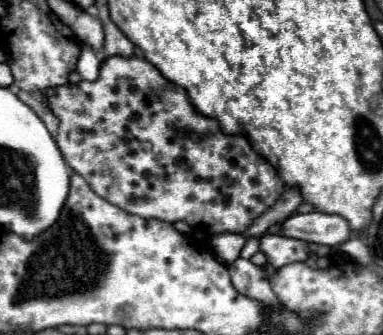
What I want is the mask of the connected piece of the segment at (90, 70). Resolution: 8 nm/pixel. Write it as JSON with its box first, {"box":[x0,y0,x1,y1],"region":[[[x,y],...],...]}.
{"box":[76,46,100,82],"region":[[[84,46],[80,60],[78,60],[78,66],[76,66],[76,72],[82,76],[82,80],[94,82],[98,78],[98,70],[100,70],[98,56],[92,52],[90,46]]]}

